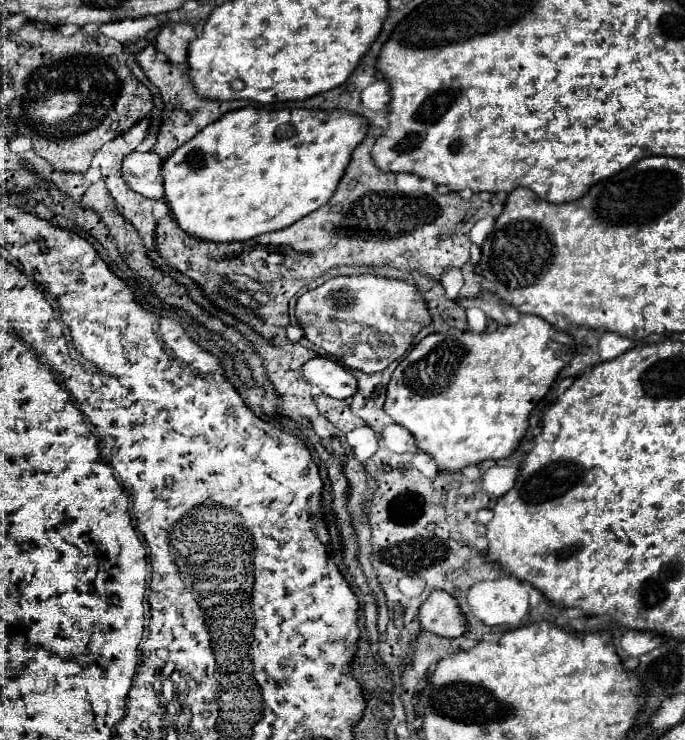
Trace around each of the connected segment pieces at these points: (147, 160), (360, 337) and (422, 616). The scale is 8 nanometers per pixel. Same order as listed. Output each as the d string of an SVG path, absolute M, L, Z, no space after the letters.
M131 152L123 160L125 182L139 194L147 198L163 198L163 158L155 152Z
M375 274L335 276L297 298L295 316L305 338L351 370L367 374L399 360L413 338L431 324L427 302L415 284Z
M441 590L431 592L429 598L423 602L419 610L419 622L423 630L445 638L459 638L469 630L469 624L461 614L457 600Z

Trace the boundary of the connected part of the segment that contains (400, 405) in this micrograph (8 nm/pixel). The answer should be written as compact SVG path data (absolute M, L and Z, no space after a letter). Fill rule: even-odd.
M521 314L519 322L517 324L511 324L511 326L505 326L501 330L493 330L493 332L471 332L471 330L459 330L459 328L449 328L447 332L439 332L439 334L429 334L427 338L423 338L401 362L399 366L395 368L393 376L391 376L391 382L389 382L389 388L387 388L387 402L385 402L385 412L397 422L401 424L403 428L407 428L415 440L417 440L417 446L419 450L427 452L433 456L433 460L441 466L443 472L457 472L465 466L471 466L471 464L481 464L485 460L501 460L501 458L507 458L511 456L521 438L525 436L527 428L529 428L529 416L535 408L535 404L539 400L543 400L543 396L547 394L547 390L551 388L553 380L557 378L559 370L571 362L571 344L573 344L573 336L565 334L565 332L559 332L553 324L537 318L537 316L531 316L531 314Z

